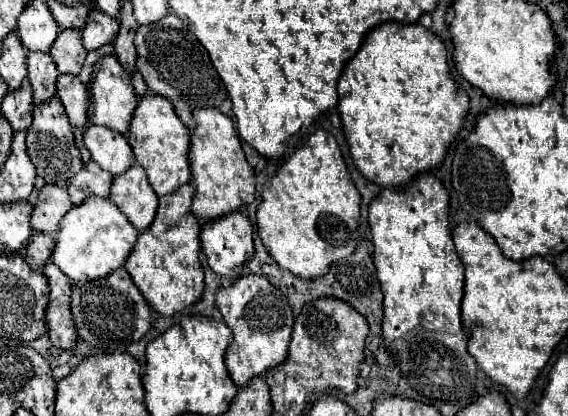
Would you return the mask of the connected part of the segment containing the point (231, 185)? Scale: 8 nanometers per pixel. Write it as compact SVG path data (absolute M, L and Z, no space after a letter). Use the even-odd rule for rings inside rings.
M217 108L195 110L193 116L197 122L189 150L191 174L195 184L193 212L197 218L211 222L255 200L255 174L245 158L245 152L241 148L241 138L237 138L231 118L223 116Z

